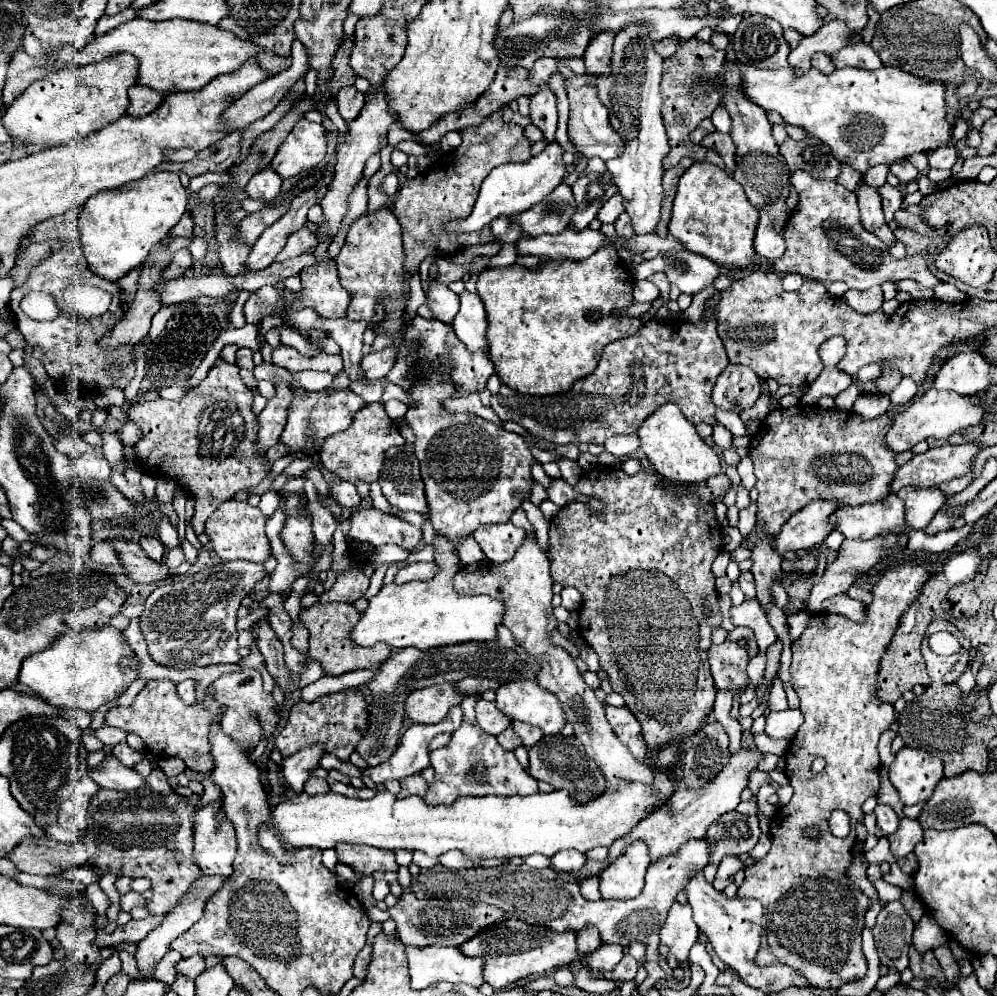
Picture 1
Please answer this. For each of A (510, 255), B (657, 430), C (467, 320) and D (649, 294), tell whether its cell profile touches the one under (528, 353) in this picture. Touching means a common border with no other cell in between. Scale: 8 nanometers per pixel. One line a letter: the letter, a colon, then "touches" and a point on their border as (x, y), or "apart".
A: touches (501, 266)
B: apart
C: touches (487, 321)
D: touches (632, 290)

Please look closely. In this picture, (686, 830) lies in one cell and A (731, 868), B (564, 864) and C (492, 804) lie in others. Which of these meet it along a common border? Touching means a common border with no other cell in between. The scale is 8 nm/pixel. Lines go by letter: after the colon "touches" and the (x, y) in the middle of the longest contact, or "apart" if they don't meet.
A: apart
B: touches (577, 868)
C: touches (647, 816)

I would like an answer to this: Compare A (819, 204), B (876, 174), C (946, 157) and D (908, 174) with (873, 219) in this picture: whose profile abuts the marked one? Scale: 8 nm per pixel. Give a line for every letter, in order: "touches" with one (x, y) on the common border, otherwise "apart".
A: touches (863, 225)
B: touches (869, 183)
C: apart
D: apart

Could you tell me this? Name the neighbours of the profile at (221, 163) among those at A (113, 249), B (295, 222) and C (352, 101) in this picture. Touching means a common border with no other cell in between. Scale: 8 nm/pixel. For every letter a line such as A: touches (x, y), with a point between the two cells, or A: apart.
A: touches (166, 170)
B: apart
C: apart

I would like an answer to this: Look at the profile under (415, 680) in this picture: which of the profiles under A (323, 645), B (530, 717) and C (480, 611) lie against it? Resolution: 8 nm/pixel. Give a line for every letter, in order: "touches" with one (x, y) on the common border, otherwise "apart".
A: touches (386, 659)
B: touches (519, 680)
C: touches (451, 643)

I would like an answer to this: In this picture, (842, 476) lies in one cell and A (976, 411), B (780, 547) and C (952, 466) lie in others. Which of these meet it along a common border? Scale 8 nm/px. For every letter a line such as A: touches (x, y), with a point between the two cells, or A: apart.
A: touches (885, 434)
B: touches (804, 507)
C: touches (890, 479)

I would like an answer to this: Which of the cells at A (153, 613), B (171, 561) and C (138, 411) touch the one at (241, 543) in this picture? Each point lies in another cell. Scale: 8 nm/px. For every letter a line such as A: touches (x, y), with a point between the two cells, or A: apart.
A: touches (243, 560)
B: apart
C: touches (214, 511)

